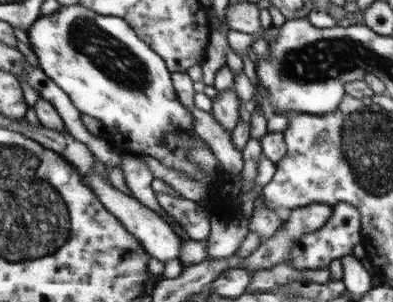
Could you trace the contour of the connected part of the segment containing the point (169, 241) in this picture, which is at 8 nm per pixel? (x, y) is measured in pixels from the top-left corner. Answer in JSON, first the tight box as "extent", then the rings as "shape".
{"extent":[89,171,182,263],"shape":[[[99,171],[93,172],[89,176],[89,183],[96,194],[102,199],[102,202],[115,214],[121,221],[125,222],[125,225],[141,242],[143,246],[149,250],[149,253],[163,261],[169,263],[169,261],[175,261],[181,257],[181,237],[182,233],[174,222],[170,222],[160,212],[147,207],[147,205],[141,203],[139,198],[135,195],[127,195],[123,193],[121,189],[117,189],[111,181],[105,175],[101,175]]]}

